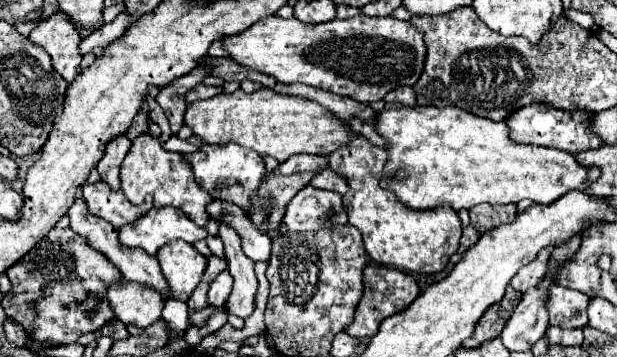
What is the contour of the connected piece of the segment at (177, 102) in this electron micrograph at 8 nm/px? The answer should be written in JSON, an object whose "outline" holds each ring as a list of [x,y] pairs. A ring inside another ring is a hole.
{"outline":[[[198,67],[198,69],[190,71],[190,73],[186,73],[184,77],[172,81],[168,87],[164,87],[164,89],[158,93],[156,101],[158,101],[158,105],[164,109],[168,121],[170,121],[170,129],[172,129],[174,135],[176,135],[176,133],[180,131],[180,127],[182,127],[182,115],[184,115],[184,111],[186,111],[186,101],[184,101],[186,91],[190,91],[190,89],[196,87],[196,85],[200,85],[206,75],[208,75],[208,73]]]}

